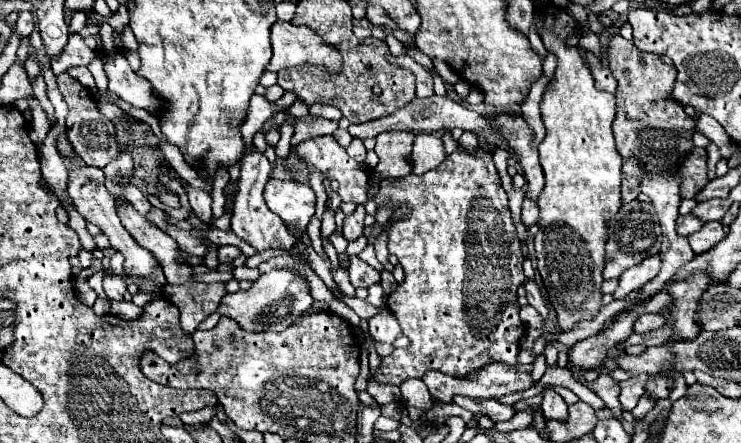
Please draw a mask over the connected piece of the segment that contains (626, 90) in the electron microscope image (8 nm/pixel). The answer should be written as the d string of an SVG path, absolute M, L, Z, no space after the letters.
M614 36L612 42L610 42L610 48L608 48L608 56L610 56L610 70L614 74L614 78L618 80L618 94L616 94L616 102L618 102L618 108L616 108L616 120L614 120L614 136L616 136L616 148L620 152L620 156L624 158L630 158L630 156L638 156L640 160L644 160L644 180L642 180L642 192L646 196L650 196L652 204L654 204L654 210L660 218L660 226L662 226L662 248L660 248L660 260L662 260L662 268L660 268L660 274L650 280L634 300L630 300L624 310L630 312L634 310L642 300L650 300L652 296L656 296L658 292L664 290L666 282L670 282L676 274L676 270L680 266L684 266L686 262L690 262L694 258L694 252L688 244L686 238L678 236L676 234L676 218L678 218L678 204L680 204L680 192L678 192L678 178L674 176L676 172L676 162L686 156L686 152L690 152L694 148L692 144L692 134L694 134L694 120L686 116L684 108L678 106L678 102L670 100L670 92L674 88L674 80L676 80L676 68L674 66L668 66L660 60L660 56L656 54L648 54L648 52L642 52L634 46L634 42L630 40L624 40L622 36Z

